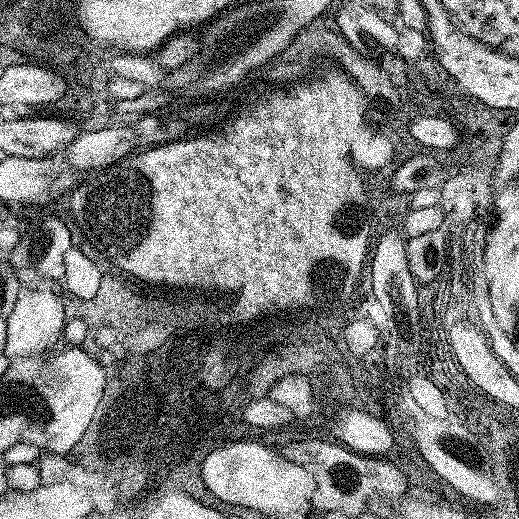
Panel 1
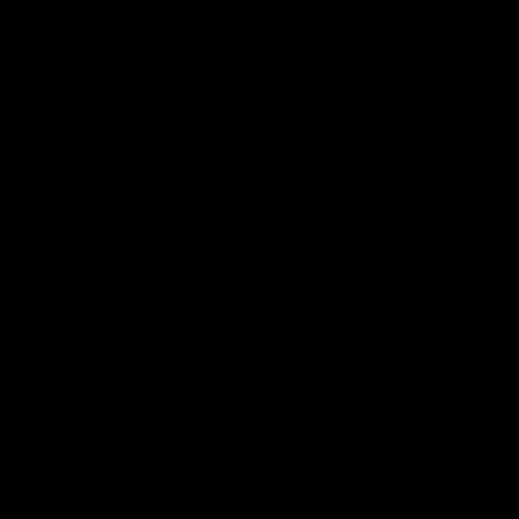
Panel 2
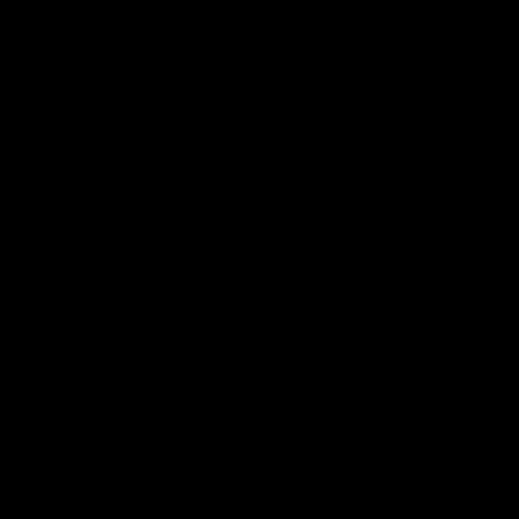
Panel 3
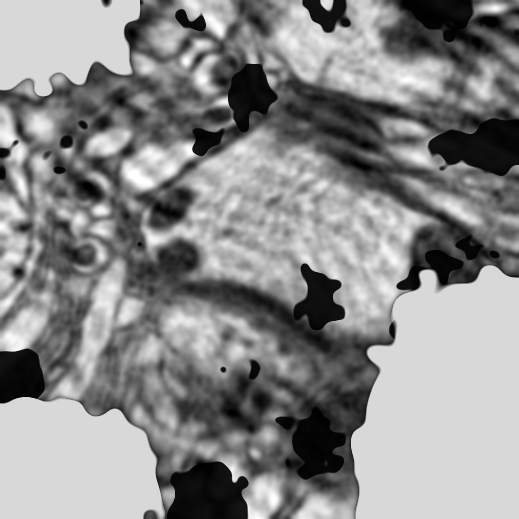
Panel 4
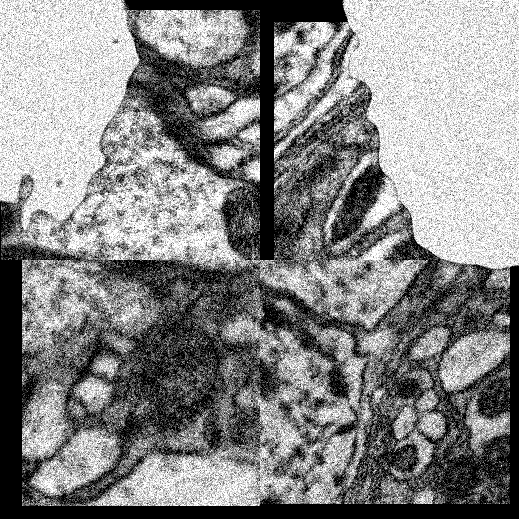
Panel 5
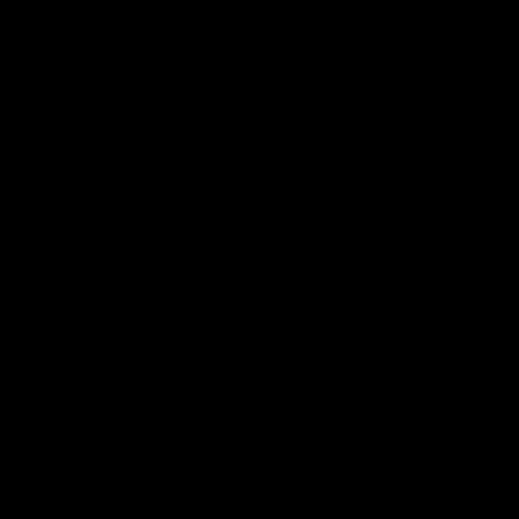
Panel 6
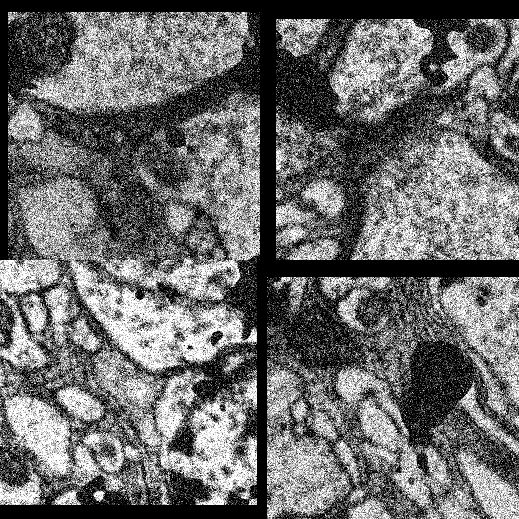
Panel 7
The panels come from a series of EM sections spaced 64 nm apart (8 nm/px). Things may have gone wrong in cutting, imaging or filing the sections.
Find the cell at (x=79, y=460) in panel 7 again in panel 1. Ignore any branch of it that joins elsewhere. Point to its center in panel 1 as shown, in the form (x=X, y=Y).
(x=420, y=200)

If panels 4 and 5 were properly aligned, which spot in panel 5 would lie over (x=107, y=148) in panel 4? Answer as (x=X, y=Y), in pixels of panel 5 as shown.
(x=428, y=351)

